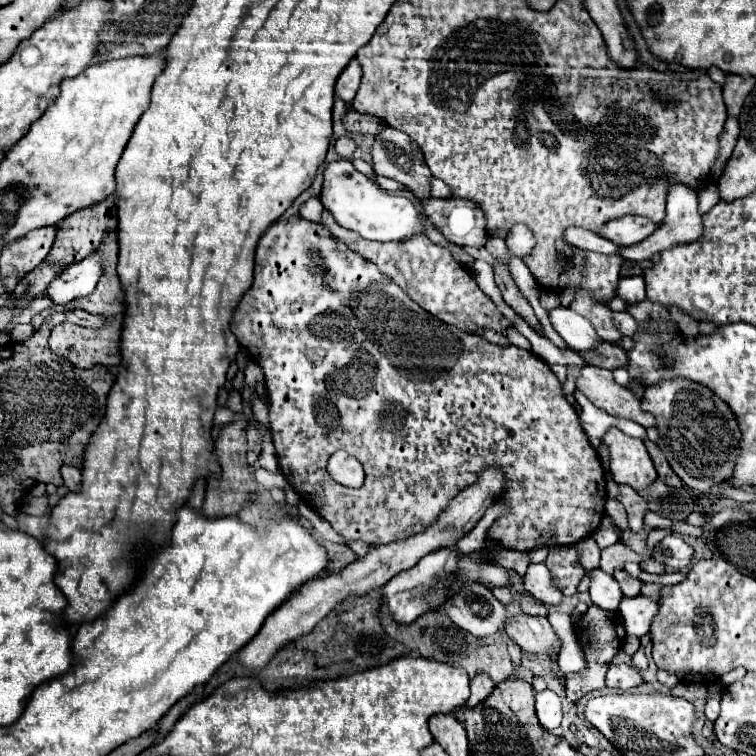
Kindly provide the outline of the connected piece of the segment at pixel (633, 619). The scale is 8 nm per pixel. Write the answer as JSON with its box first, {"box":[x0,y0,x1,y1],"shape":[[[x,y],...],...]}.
{"box":[619,594,659,636],"shape":[[[643,594],[635,596],[635,598],[623,598],[623,602],[619,604],[619,612],[625,620],[625,630],[627,636],[643,636],[649,632],[651,622],[655,618],[655,614],[659,612],[659,604]]]}

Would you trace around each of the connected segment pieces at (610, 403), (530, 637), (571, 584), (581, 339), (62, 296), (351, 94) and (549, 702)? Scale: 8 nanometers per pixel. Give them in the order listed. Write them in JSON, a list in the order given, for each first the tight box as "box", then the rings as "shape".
[{"box":[577,366,655,428],"shape":[[[585,366],[577,372],[577,390],[609,416],[633,420],[645,428],[655,426],[655,418],[641,410],[635,394],[613,380],[611,370]]]},{"box":[505,614,561,654],"shape":[[[515,614],[507,620],[505,632],[529,654],[549,654],[551,648],[561,648],[561,642],[555,630],[551,628],[547,616]]]},{"box":[545,546,585,596],"shape":[[[555,546],[549,550],[545,560],[553,584],[565,594],[571,596],[577,590],[577,584],[585,576],[585,568],[577,562],[577,550],[573,546]]]},{"box":[549,306,599,352],"shape":[[[559,306],[559,308],[549,310],[549,320],[553,324],[553,330],[575,352],[585,352],[585,350],[597,346],[597,342],[599,342],[597,332],[593,330],[591,322],[587,322],[587,318],[575,314],[571,308]]]},{"box":[43,254,101,304],"shape":[[[91,254],[81,262],[67,266],[59,278],[51,280],[51,286],[43,292],[43,296],[51,298],[53,304],[67,304],[75,298],[87,296],[95,290],[97,280],[101,276],[101,258],[99,254]]]},{"box":[335,58,361,102],"shape":[[[353,58],[347,68],[341,72],[341,76],[337,78],[335,84],[335,94],[339,98],[343,98],[345,102],[351,102],[359,90],[359,82],[361,82],[361,66],[359,62]]]},{"box":[535,690,561,732],"shape":[[[543,690],[535,694],[535,712],[539,718],[539,724],[553,732],[561,724],[561,700],[553,690]]]}]

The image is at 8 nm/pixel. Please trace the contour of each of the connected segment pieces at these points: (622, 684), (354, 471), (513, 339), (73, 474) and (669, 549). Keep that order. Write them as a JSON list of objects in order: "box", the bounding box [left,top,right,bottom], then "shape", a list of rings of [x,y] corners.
[{"box":[607,664,643,690],"shape":[[[611,664],[607,672],[607,688],[613,690],[629,690],[631,686],[641,686],[643,678],[637,668],[629,664]]]},{"box":[329,450,363,488],"shape":[[[339,450],[329,458],[329,474],[333,480],[341,482],[343,486],[359,488],[363,484],[361,462],[357,458],[349,456],[345,450]]]},{"box":[507,328,531,352],"shape":[[[515,328],[507,330],[507,338],[509,338],[509,342],[511,342],[513,346],[517,346],[517,348],[521,348],[521,350],[531,352],[531,344],[529,344],[529,340],[527,340],[523,334],[519,334]]]},{"box":[61,464,81,492],"shape":[[[63,464],[61,466],[61,476],[63,476],[63,482],[65,486],[75,492],[81,488],[81,472],[75,468],[75,466],[69,466],[69,464]]]},{"box":[653,534,693,570],"shape":[[[669,534],[665,536],[653,550],[653,558],[665,566],[671,566],[675,570],[683,570],[691,564],[693,560],[693,548],[679,536],[679,534]]]}]

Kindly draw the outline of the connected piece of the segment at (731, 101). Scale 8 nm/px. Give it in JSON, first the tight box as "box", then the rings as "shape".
{"box":[723,74,755,116],"shape":[[[735,74],[727,76],[727,82],[723,86],[723,100],[725,100],[729,116],[739,116],[743,100],[751,92],[753,84],[755,84],[755,78],[743,78]]]}

